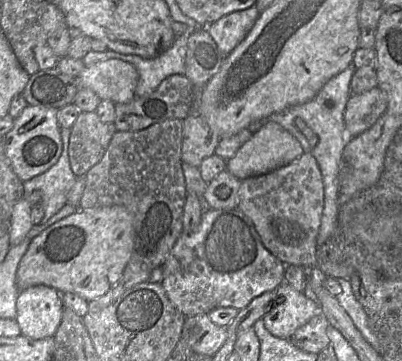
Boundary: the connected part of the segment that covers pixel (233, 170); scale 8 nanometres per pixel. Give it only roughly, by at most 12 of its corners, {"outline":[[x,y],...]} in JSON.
{"outline":[[268,121],[226,161],[239,179],[285,166],[304,153]]}

